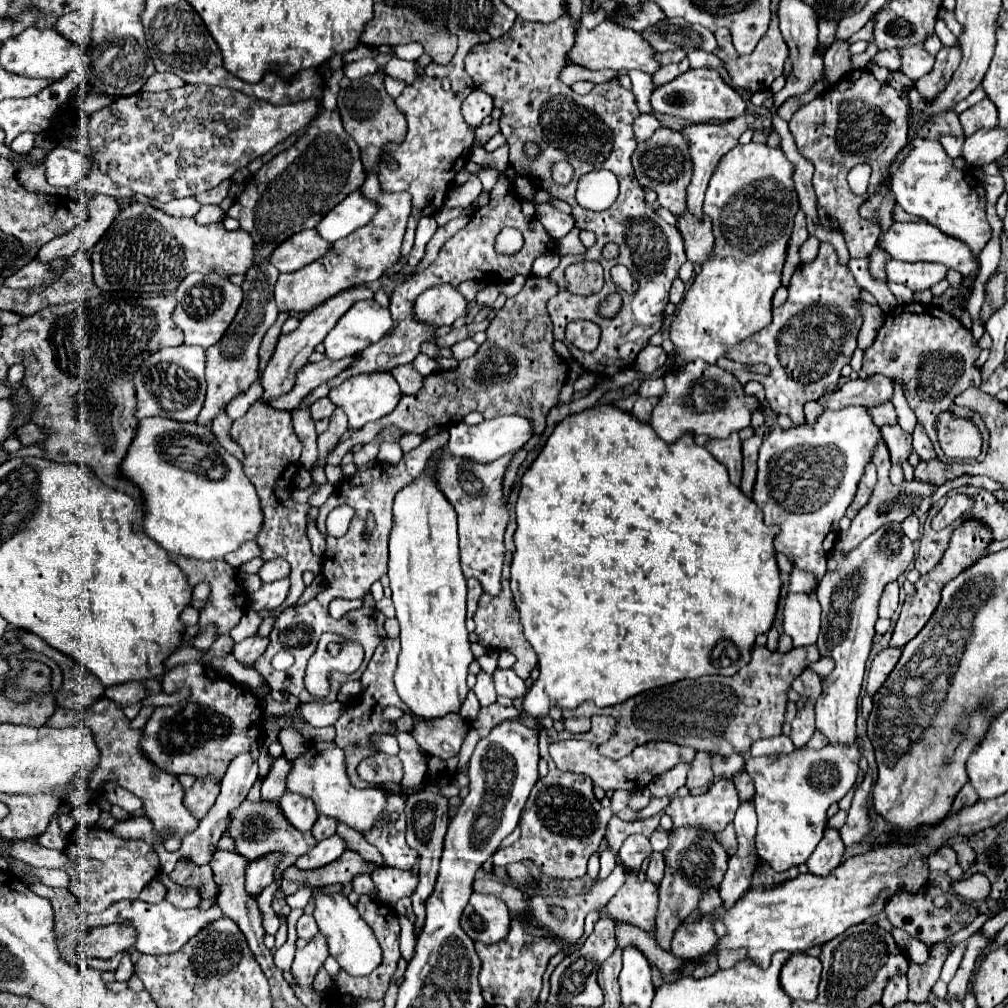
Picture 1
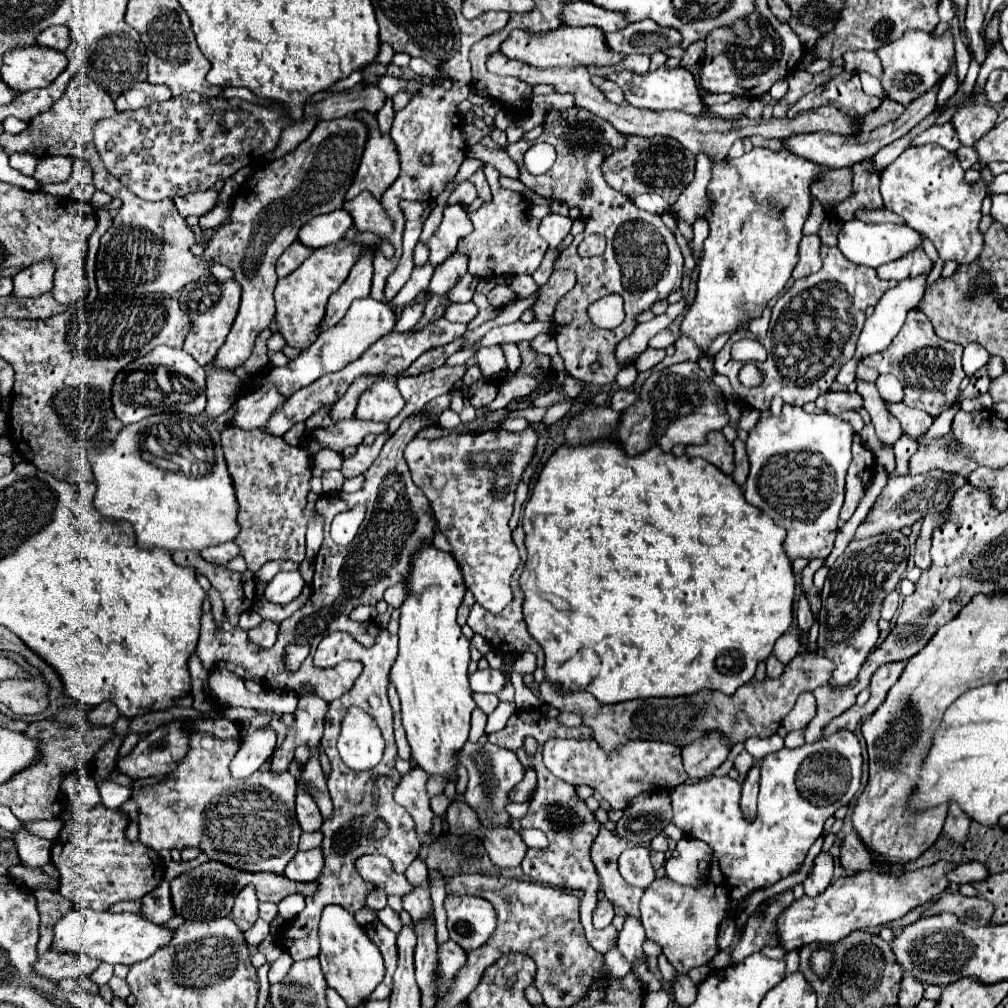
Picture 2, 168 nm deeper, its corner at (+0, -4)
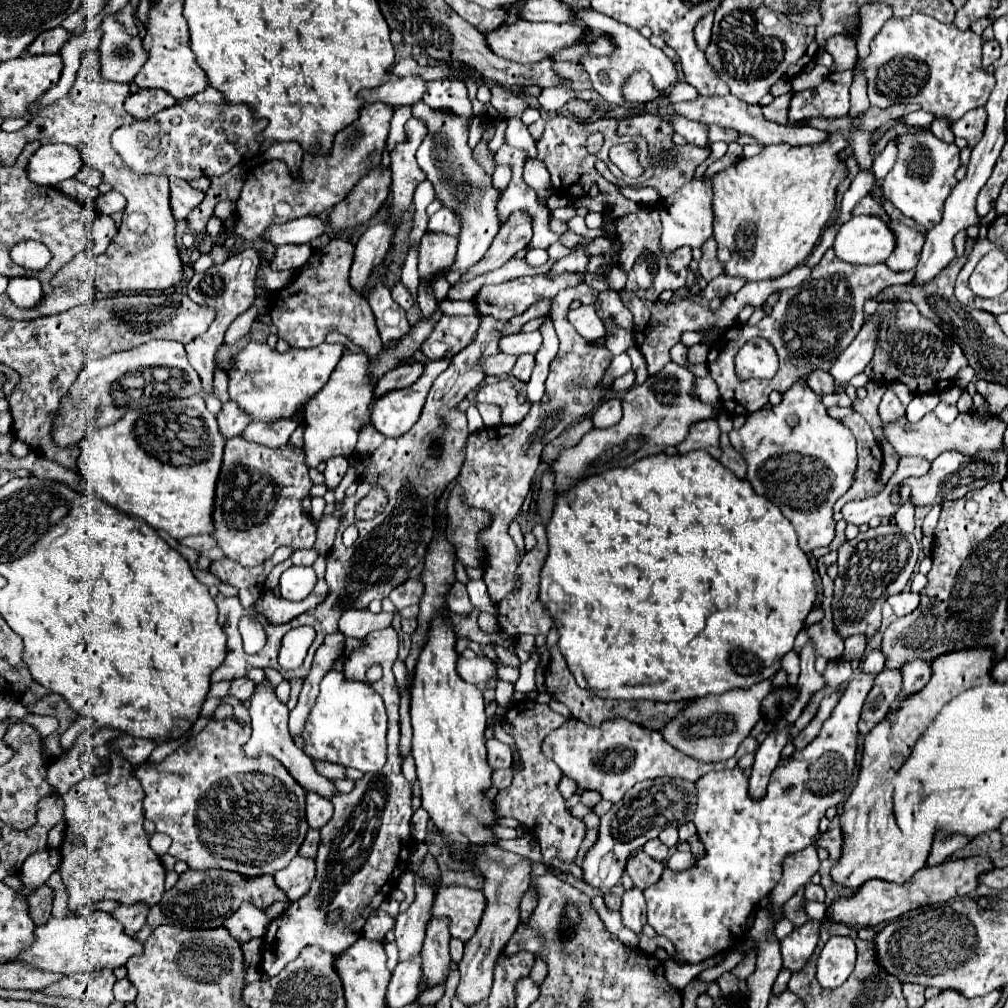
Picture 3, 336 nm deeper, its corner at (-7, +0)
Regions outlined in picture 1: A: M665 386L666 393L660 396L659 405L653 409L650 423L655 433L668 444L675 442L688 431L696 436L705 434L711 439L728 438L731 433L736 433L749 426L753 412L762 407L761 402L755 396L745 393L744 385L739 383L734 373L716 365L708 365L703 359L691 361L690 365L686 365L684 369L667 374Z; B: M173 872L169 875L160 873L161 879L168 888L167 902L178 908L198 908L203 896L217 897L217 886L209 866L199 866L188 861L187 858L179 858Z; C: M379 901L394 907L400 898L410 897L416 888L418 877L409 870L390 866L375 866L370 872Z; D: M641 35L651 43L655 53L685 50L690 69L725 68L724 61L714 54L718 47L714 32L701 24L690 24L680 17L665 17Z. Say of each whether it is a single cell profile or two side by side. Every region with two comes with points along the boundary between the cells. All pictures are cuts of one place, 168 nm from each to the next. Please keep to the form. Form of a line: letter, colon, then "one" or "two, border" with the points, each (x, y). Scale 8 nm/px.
A: one
B: two, border (168, 875), (177, 884), (192, 886), (198, 890)
C: one
D: two, border (687, 53), (695, 48), (713, 53)

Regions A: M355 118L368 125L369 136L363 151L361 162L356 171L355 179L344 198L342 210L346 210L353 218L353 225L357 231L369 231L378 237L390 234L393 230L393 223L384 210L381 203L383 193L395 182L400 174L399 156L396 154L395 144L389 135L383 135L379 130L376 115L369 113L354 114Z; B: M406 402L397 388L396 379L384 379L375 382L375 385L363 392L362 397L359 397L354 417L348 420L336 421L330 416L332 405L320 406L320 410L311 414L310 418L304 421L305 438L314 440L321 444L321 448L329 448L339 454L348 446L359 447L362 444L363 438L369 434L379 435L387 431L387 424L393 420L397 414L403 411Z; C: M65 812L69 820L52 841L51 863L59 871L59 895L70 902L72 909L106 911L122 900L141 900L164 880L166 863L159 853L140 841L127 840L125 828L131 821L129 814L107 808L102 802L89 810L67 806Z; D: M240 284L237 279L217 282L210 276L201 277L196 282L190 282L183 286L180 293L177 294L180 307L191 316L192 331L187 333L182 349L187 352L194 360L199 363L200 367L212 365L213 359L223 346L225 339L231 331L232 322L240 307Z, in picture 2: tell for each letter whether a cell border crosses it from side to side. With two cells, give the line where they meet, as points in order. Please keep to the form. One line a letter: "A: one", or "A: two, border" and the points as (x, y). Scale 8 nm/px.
A: two, border (344, 201), (351, 199), (361, 192), (368, 192), (380, 201)
B: two, border (354, 417), (379, 421), (386, 425)
C: one
D: one

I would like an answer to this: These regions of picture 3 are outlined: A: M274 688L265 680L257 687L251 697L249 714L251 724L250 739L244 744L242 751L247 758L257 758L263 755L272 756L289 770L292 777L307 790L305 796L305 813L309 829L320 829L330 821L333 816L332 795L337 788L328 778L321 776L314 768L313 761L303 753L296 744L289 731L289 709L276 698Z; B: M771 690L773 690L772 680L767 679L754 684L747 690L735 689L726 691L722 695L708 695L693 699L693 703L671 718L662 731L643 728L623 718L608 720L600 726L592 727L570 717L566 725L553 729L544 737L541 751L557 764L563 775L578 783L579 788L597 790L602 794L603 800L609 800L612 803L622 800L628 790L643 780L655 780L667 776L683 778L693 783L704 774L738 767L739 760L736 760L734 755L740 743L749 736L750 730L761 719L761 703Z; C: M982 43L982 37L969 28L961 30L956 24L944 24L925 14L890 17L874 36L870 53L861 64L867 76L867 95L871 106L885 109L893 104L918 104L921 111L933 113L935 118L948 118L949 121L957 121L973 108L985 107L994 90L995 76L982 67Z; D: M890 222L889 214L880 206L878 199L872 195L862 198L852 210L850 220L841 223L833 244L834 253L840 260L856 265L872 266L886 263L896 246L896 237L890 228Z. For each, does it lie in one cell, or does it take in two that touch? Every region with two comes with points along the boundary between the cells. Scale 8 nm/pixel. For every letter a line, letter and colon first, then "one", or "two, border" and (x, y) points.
A: two, border (307, 791), (315, 791), (330, 799)
B: two, border (661, 731), (661, 735), (670, 744), (699, 761), (720, 761), (733, 757)
C: one
D: two, border (852, 216), (861, 213), (877, 215), (888, 223)

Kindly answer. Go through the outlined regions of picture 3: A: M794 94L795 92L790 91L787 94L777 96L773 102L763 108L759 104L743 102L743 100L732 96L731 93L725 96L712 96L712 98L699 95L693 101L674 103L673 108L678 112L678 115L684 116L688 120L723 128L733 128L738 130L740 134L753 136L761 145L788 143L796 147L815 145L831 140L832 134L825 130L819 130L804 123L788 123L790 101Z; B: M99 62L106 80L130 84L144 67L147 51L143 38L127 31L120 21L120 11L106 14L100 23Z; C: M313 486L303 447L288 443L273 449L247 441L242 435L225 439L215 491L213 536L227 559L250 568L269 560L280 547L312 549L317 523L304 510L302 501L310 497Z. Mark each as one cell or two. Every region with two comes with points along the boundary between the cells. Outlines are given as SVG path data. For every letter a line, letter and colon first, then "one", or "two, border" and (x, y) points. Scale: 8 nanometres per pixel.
A: two, border (761, 108), (761, 114), (767, 120), (789, 123)
B: one
C: one

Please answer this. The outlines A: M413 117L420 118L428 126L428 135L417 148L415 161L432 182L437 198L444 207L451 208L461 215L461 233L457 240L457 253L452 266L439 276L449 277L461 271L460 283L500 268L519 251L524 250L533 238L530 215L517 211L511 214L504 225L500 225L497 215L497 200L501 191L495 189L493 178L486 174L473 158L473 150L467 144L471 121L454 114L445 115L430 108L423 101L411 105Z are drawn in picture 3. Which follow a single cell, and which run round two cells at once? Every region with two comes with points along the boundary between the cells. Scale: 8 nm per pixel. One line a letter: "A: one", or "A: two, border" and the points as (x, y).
A: two, border (501, 225), (485, 254), (469, 268), (461, 271)

